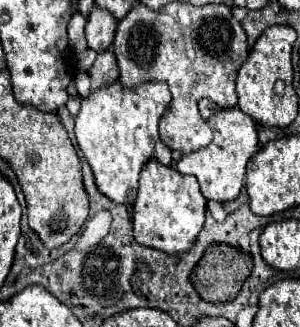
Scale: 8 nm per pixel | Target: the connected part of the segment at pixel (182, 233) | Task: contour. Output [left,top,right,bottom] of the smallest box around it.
[132,158,206,254]

